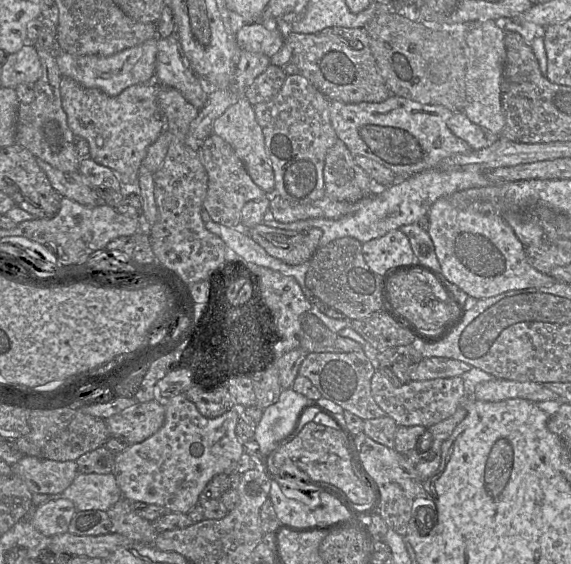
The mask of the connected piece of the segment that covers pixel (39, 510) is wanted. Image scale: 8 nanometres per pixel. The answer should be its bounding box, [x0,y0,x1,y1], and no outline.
[26,498,76,538]

